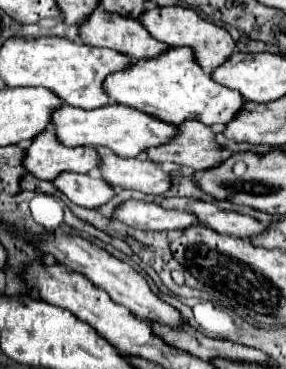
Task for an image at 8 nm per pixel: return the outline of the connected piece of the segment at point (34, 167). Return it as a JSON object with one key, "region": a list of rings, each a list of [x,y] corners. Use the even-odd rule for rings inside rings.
{"region":[[[49,126],[31,140],[29,148],[25,148],[23,166],[39,180],[53,180],[53,176],[63,170],[87,174],[97,168],[97,152],[93,148],[63,146]]]}

